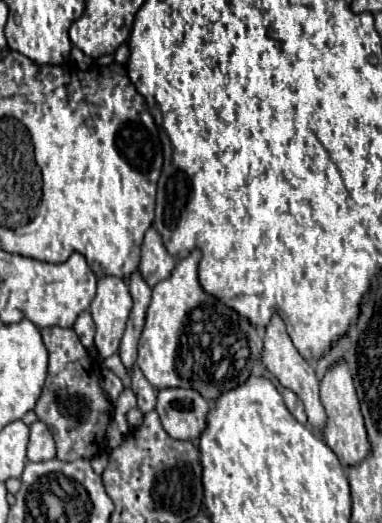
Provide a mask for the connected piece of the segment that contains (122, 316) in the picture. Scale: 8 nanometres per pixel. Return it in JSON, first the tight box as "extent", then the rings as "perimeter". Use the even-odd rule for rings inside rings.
{"extent":[89,277,133,357],"perimeter":[[[103,277],[97,281],[97,295],[89,311],[97,325],[95,347],[101,357],[111,357],[113,353],[117,353],[131,307],[133,301],[123,279]]]}

